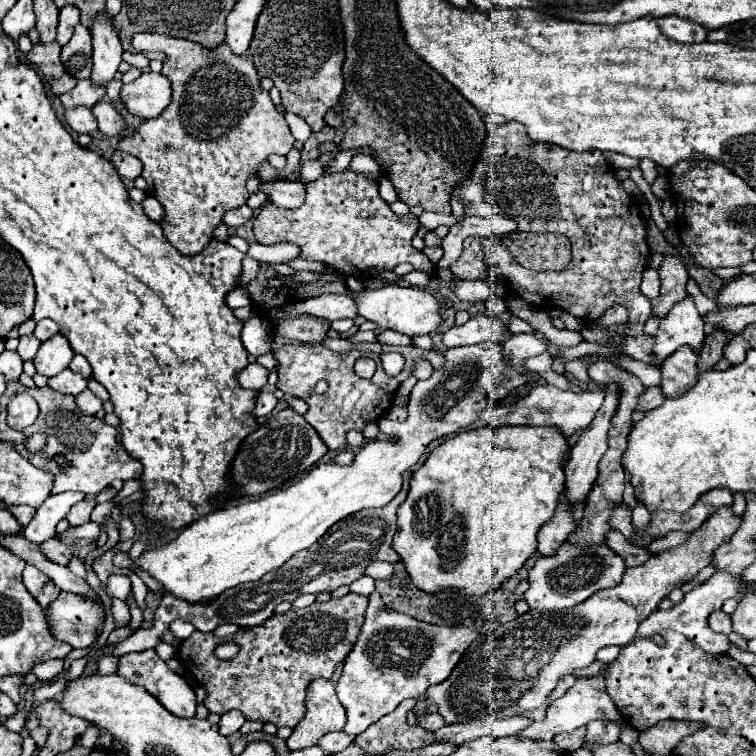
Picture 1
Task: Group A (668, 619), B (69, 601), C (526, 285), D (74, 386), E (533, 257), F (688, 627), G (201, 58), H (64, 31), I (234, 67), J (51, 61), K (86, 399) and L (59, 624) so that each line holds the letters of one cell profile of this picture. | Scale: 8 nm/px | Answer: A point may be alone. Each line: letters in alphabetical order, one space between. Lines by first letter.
A F
B L
C
D
E
G I
H
J
K

